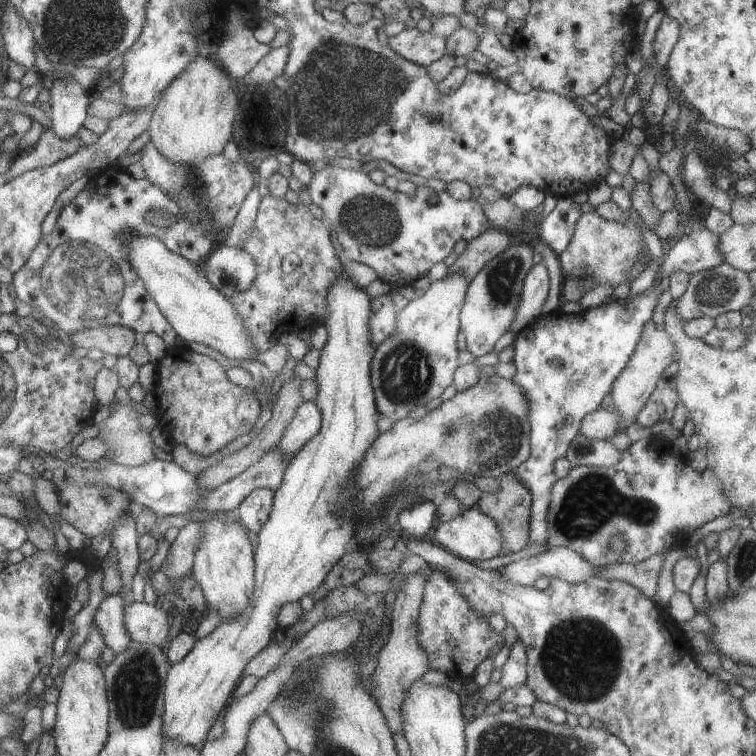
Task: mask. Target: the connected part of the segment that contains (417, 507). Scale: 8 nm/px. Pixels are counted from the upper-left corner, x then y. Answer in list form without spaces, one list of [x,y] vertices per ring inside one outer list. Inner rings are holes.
[[[415,502],[407,510],[401,510],[397,515],[401,533],[411,538],[424,538],[435,522],[436,510],[433,502]]]

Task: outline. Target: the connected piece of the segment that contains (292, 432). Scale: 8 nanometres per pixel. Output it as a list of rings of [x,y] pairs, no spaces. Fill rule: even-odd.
[[[303,401],[287,428],[281,434],[281,440],[277,442],[276,449],[281,454],[291,456],[289,460],[303,448],[303,445],[317,434],[321,426],[321,414],[314,401]]]

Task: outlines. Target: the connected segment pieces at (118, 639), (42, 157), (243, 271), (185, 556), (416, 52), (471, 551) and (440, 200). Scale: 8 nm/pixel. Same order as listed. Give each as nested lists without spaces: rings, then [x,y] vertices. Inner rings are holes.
[[[106,595],[98,604],[98,609],[93,612],[93,625],[101,634],[104,645],[111,648],[114,654],[119,654],[129,646],[132,638],[127,636],[123,626],[123,608],[125,600],[116,595]]]
[[[45,128],[35,146],[17,152],[7,174],[12,179],[27,170],[53,164],[75,154],[81,146],[83,143],[78,136],[71,136],[70,140],[65,140],[65,138],[57,138],[51,129]]]
[[[239,247],[215,248],[200,267],[209,284],[227,298],[249,290],[257,276],[253,258]]]
[[[190,521],[181,527],[176,538],[169,545],[167,555],[158,570],[161,570],[169,581],[190,576],[193,552],[199,546],[201,538],[203,538],[201,522]]]
[[[414,27],[389,37],[387,43],[403,60],[426,67],[445,53],[445,40],[443,36],[420,32]]]
[[[477,506],[463,510],[445,524],[439,523],[433,532],[433,542],[467,561],[491,560],[503,550],[497,524]]]
[[[327,165],[319,171],[314,171],[306,187],[311,202],[323,210],[326,224],[335,232],[335,238],[345,255],[350,260],[371,267],[377,279],[392,288],[406,287],[425,276],[433,264],[442,262],[453,250],[455,242],[465,240],[468,243],[490,227],[487,216],[483,214],[482,207],[477,202],[460,202],[451,198],[445,191],[429,190],[425,185],[417,185],[415,194],[411,196],[397,189],[387,189],[385,185],[374,184],[365,171]]]

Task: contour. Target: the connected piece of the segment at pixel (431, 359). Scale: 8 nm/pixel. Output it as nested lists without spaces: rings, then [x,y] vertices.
[[[461,272],[447,274],[431,282],[421,296],[414,296],[398,311],[393,332],[375,347],[373,358],[371,358],[369,374],[379,415],[393,421],[404,419],[413,408],[425,406],[433,398],[439,397],[443,390],[452,384],[453,371],[459,366],[458,350],[455,346],[457,332],[460,329],[459,313],[468,286],[469,282],[465,280]]]

